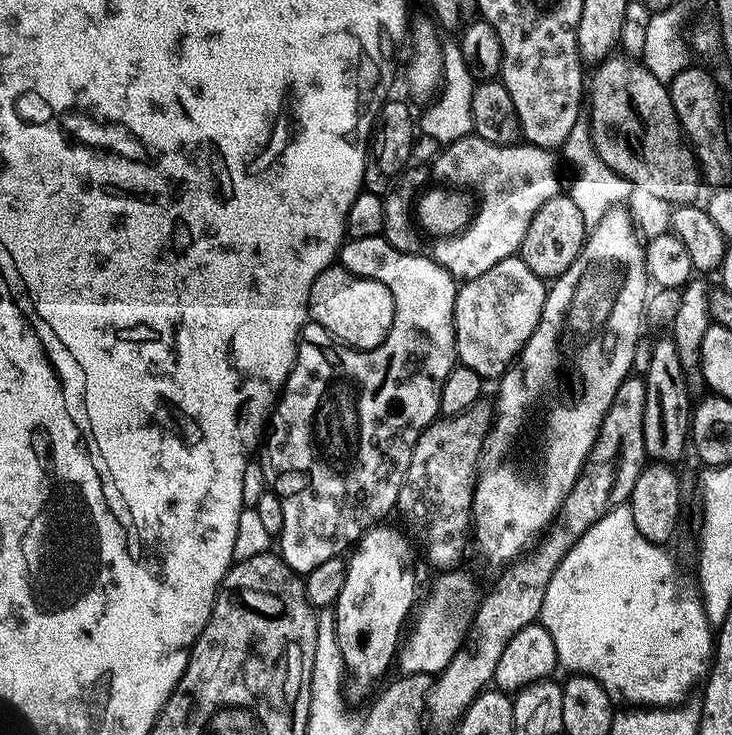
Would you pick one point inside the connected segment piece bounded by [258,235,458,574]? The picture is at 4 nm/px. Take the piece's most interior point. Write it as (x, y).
(344, 427)

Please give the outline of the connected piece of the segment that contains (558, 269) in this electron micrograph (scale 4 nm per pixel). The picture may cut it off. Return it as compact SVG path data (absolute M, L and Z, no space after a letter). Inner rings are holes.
M561 194L538 206L538 214L534 214L534 218L530 218L530 226L526 226L526 238L522 238L518 255L541 280L551 282L566 270L570 270L570 266L574 266L589 232L589 228L584 225L582 213L571 195Z

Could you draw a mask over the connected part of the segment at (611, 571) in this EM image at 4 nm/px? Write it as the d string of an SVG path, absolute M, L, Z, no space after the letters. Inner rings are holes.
M620 504L614 510L610 510L594 526L578 538L578 542L562 558L558 570L550 578L550 586L546 586L546 598L542 602L539 623L554 638L556 647L556 659L559 667L569 668L567 671L572 674L580 673L593 676L606 690L606 694L617 705L628 704L649 704L652 708L664 708L667 704L680 704L692 691L699 689L707 681L708 673L714 659L714 625L708 621L708 615L704 609L704 602L700 597L700 589L688 576L680 573L674 557L668 553L669 549L664 546L657 546L642 538L638 534L638 527L634 524L634 517L628 504Z

